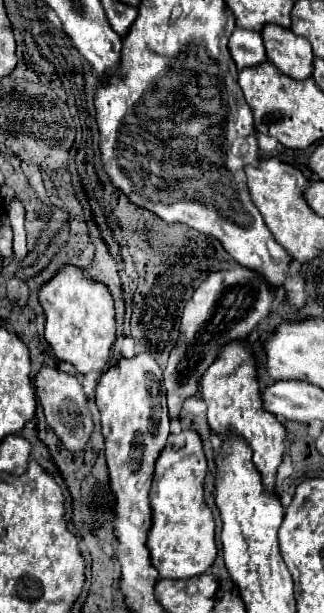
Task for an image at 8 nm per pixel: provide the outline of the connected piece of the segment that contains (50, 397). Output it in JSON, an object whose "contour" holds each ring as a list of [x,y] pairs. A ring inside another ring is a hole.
{"contour":[[[42,367],[34,377],[34,387],[36,387],[38,401],[44,407],[48,425],[54,429],[54,433],[60,437],[60,441],[66,445],[66,449],[74,451],[74,453],[84,449],[84,445],[90,439],[90,433],[94,429],[94,423],[92,423],[92,413],[88,409],[88,397],[84,393],[78,377],[72,373],[52,369],[52,367]]]}

